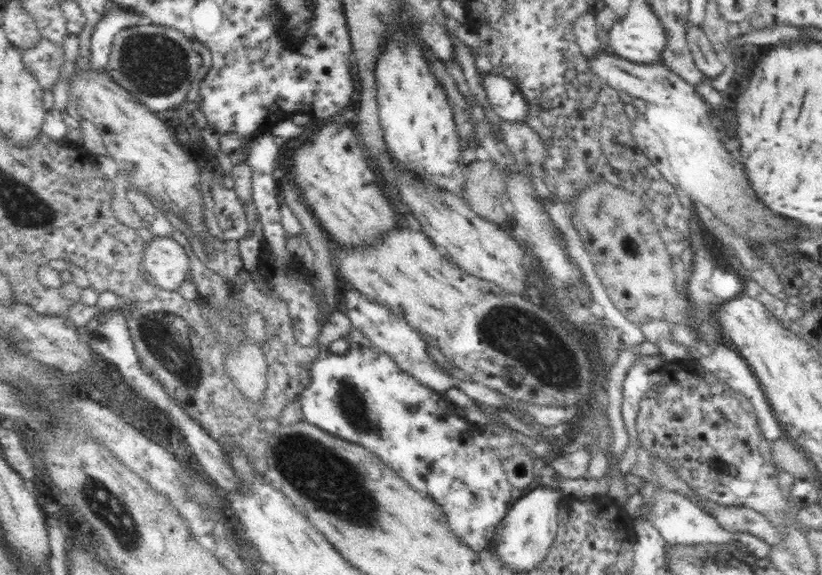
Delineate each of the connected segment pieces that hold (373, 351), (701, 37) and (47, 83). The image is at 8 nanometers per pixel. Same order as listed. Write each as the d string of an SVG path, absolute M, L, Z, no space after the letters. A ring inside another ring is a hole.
M353 347L346 354L332 354L329 348L320 348L320 354L303 372L303 387L296 402L302 407L302 415L308 423L337 436L358 442L376 456L380 456L390 468L402 472L402 478L418 492L428 492L434 502L442 506L448 514L450 528L476 552L490 547L490 540L498 522L505 518L510 504L508 476L502 467L498 452L490 446L480 425L473 424L464 416L456 415L456 410L438 391L434 391L401 370L388 354L375 347L357 350ZM366 354L366 366L362 368L358 358Z
M688 23L685 28L685 37L698 69L710 78L722 74L725 67L718 59L717 53L701 27L694 23Z
M42 38L32 49L21 49L22 61L42 88L51 87L62 68L64 50L62 43Z

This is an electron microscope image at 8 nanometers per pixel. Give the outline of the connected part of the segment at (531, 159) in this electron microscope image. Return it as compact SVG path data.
M502 120L502 141L513 154L518 164L540 165L546 158L546 143L536 130L525 123L510 123Z

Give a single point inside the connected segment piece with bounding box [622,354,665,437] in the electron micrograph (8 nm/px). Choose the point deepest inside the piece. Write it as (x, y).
(644, 375)

